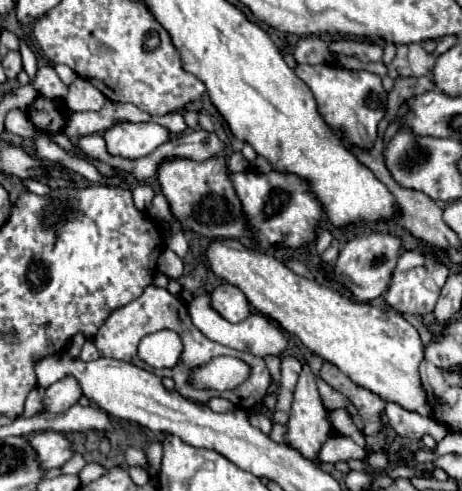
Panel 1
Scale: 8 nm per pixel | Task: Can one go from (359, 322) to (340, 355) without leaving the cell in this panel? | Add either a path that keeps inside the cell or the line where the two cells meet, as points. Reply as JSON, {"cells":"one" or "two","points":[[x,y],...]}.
{"cells":"one","points":[[360,343]]}

